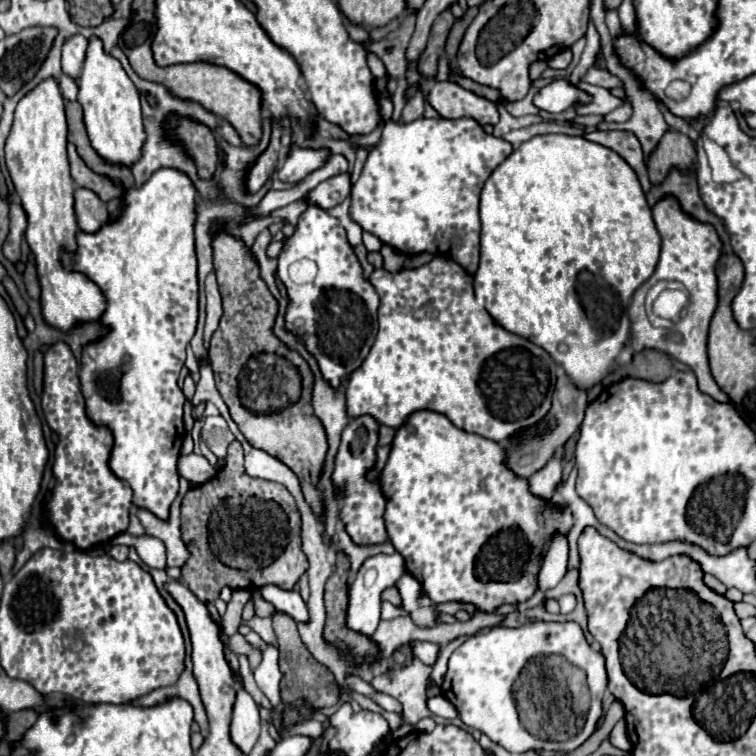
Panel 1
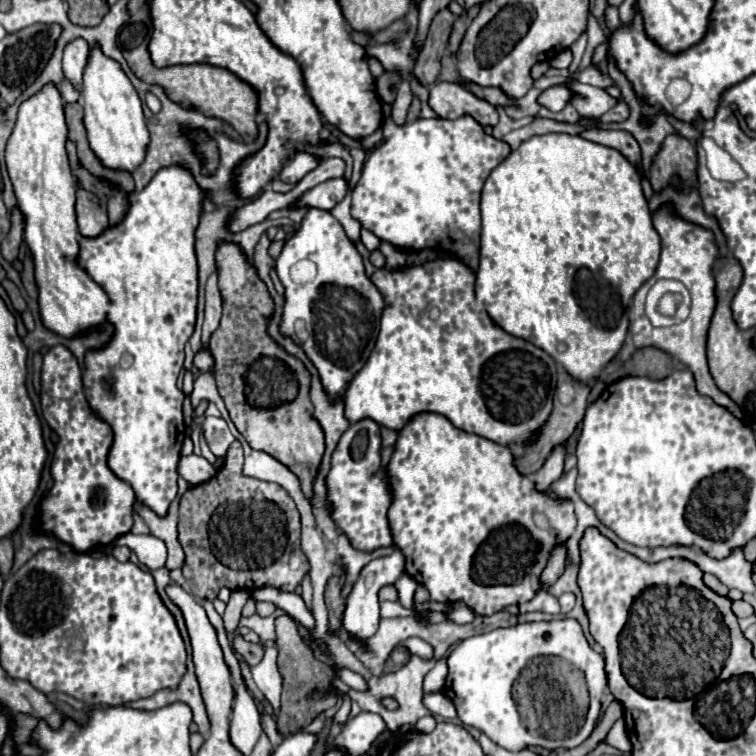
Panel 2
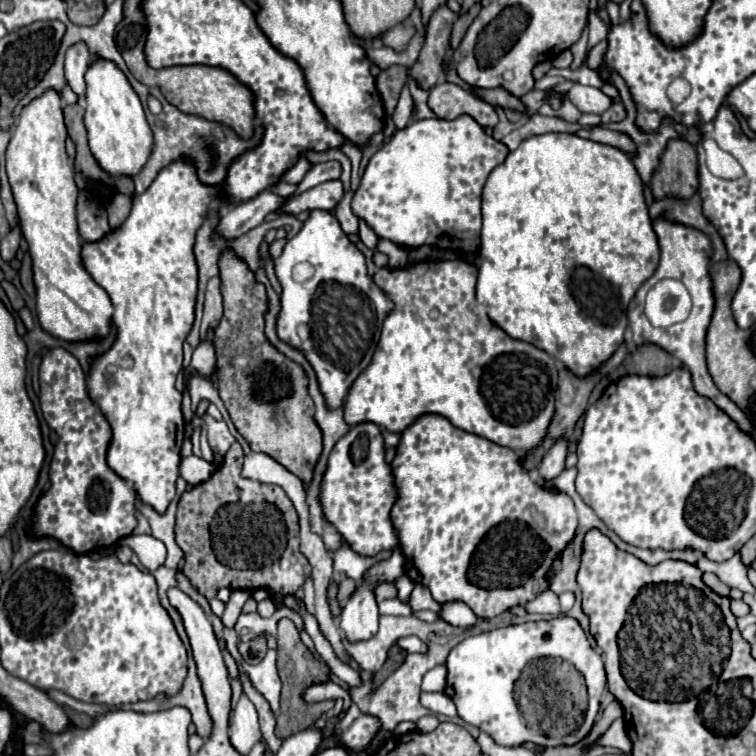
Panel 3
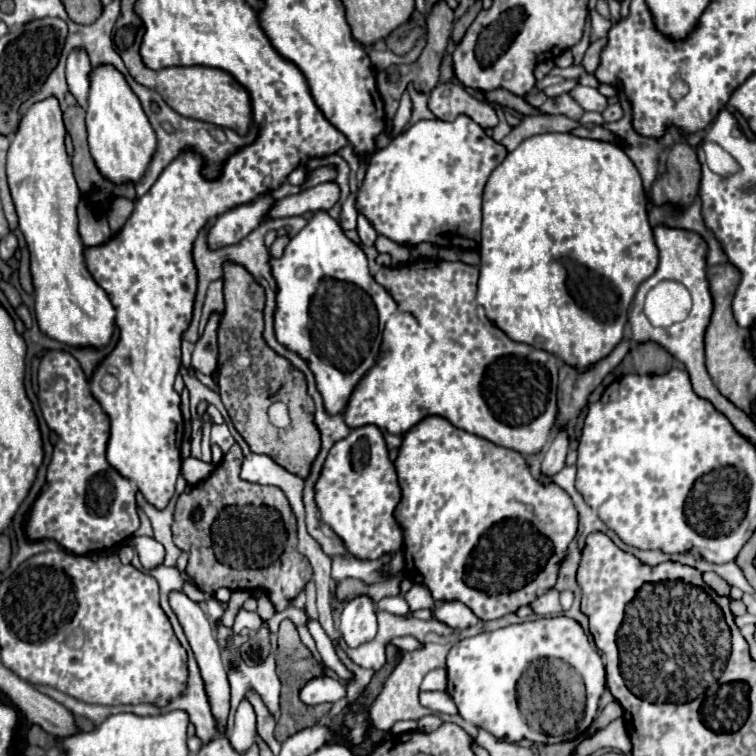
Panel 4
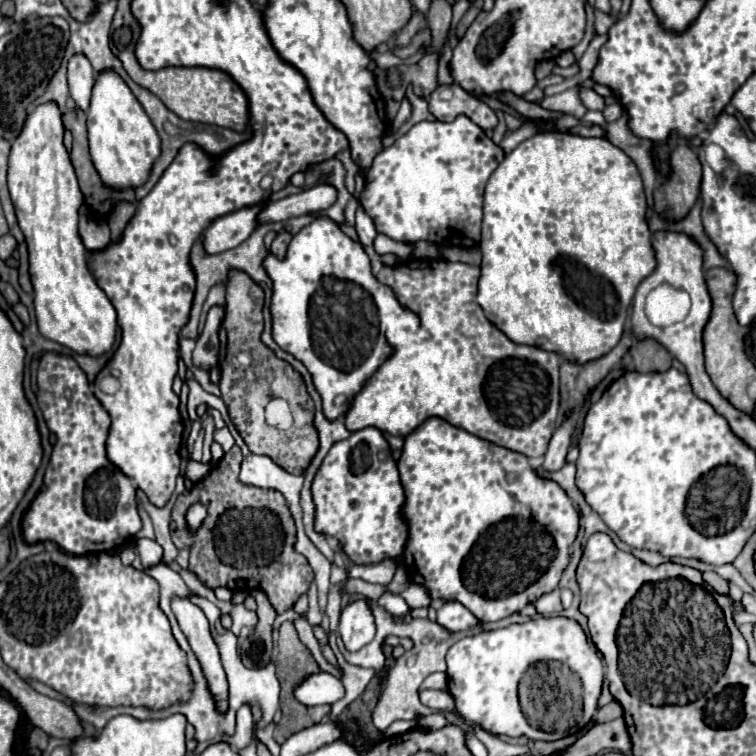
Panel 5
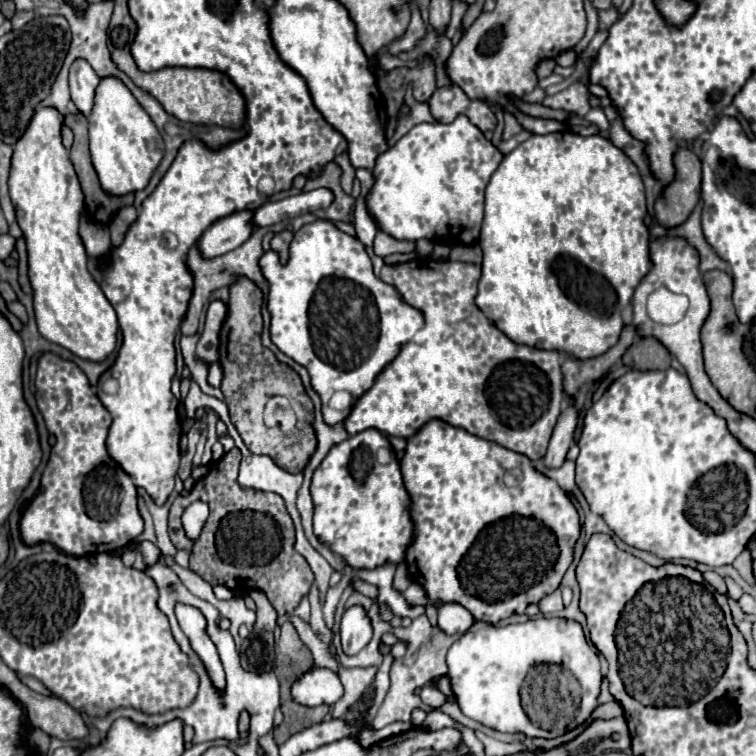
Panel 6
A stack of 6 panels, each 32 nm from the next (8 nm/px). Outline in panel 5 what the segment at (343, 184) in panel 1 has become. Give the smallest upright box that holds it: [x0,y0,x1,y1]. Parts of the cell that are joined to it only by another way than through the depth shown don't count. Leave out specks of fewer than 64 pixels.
[258,184,336,224]

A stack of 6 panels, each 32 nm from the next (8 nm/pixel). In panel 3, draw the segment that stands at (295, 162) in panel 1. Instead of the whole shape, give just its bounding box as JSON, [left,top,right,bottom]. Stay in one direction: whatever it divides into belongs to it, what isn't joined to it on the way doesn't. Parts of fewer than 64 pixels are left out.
[282,158,312,184]

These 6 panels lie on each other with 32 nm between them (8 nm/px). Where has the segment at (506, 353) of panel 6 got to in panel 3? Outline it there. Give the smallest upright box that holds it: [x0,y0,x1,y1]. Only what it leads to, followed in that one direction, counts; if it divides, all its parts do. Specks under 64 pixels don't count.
[344,260,558,452]

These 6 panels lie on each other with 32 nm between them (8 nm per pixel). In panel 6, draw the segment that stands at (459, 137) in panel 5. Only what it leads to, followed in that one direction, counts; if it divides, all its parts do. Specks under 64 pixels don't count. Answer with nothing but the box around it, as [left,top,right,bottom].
[366,116,502,246]

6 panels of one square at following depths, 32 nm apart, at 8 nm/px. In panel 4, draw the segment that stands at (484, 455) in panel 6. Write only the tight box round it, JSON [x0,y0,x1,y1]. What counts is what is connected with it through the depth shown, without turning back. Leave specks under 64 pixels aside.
[394,416,578,620]

